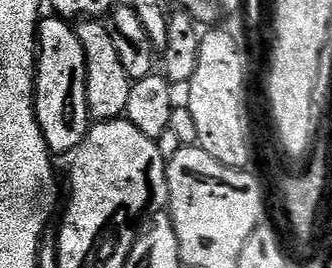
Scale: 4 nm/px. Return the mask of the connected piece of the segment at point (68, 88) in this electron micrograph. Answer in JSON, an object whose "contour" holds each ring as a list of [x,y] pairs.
{"contour":[[[62,17],[43,18],[38,25],[38,72],[34,78],[34,108],[44,141],[51,152],[73,153],[86,139],[92,126],[86,92],[86,58],[80,37]]]}

